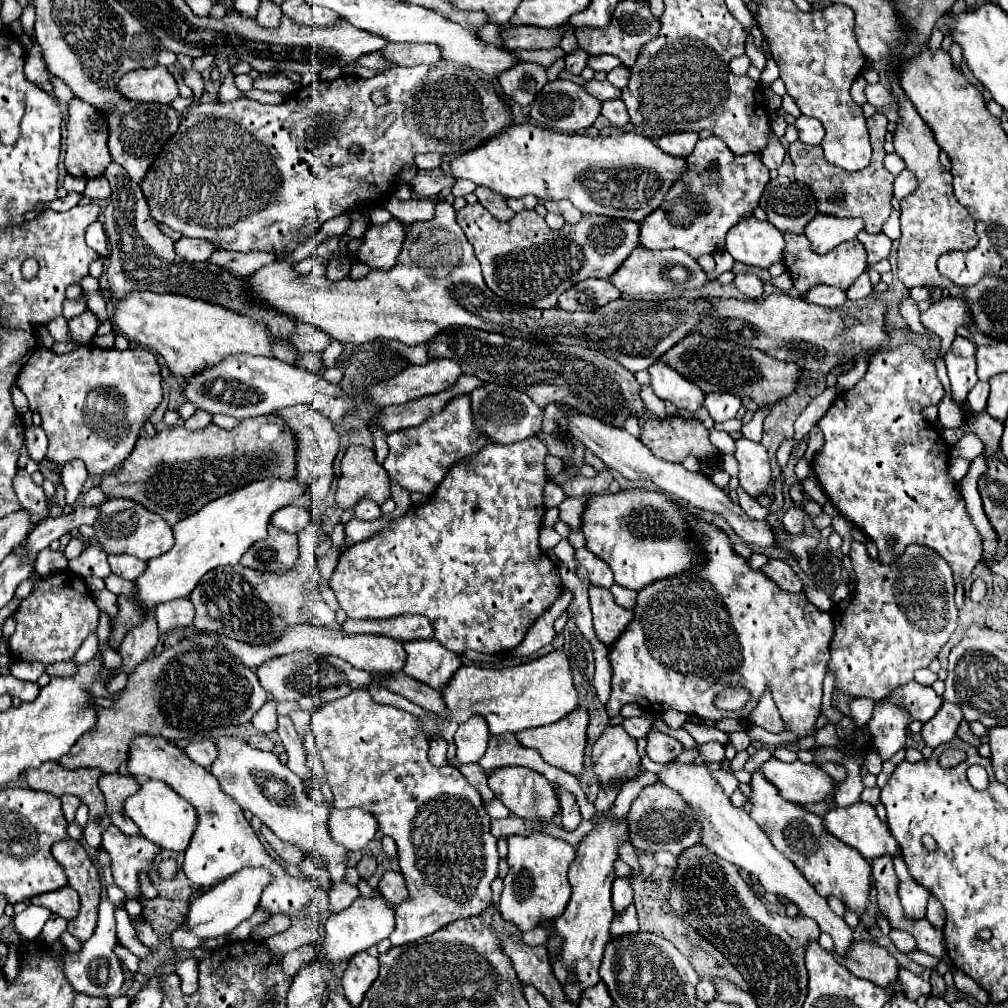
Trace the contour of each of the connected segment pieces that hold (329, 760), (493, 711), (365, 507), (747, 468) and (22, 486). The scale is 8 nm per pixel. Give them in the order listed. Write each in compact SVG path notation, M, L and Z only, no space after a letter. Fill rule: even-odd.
M364 688L334 702L326 702L320 710L312 712L312 732L326 770L326 780L334 794L334 806L362 806L370 810L378 818L380 830L394 838L398 846L400 868L412 898L394 908L396 928L390 934L392 946L402 946L430 936L454 920L478 916L492 904L490 884L498 876L496 838L490 834L490 816L484 810L480 794L466 782L458 768L448 764L438 768L430 764L428 740L420 728L422 722L416 716L394 706L374 702L370 692ZM420 892L438 892L438 904L436 900L428 902L426 896L418 896Z
M552 650L542 658L502 670L462 666L448 682L442 696L452 714L450 720L464 724L472 712L480 714L486 718L492 736L558 722L578 706L578 690L572 682L572 664L564 650Z
M360 500L360 504L356 504L354 510L356 510L358 520L376 520L382 514L380 506L372 504L372 500Z
M740 438L736 442L736 460L740 464L740 486L750 496L766 494L772 480L772 468L768 452L762 444Z
M18 470L14 478L14 490L18 494L18 500L24 504L28 514L32 514L32 522L38 524L38 520L44 520L48 516L48 506L44 498L44 490L32 482L30 474L24 470Z

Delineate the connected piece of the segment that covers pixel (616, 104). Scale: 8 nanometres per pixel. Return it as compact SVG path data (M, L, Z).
M606 100L602 102L602 116L606 116L612 124L612 128L620 128L628 122L628 114L626 114L626 106L622 100Z

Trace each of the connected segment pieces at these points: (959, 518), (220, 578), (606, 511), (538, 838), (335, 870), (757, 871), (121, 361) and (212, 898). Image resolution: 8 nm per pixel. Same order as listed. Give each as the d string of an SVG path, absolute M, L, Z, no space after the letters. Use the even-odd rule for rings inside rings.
M902 344L874 352L866 376L852 390L840 392L828 412L818 420L818 428L824 434L824 446L814 456L812 470L836 510L878 546L878 560L882 564L890 564L896 556L904 554L908 544L916 542L938 552L950 564L954 582L964 582L982 560L982 536L966 512L958 484L948 474L950 446L940 436L938 428L922 416L924 408L940 404L942 398L944 388L936 376L936 368L924 360L920 348ZM890 534L898 540L894 550L886 546Z
M312 518L312 522L302 532L298 532L300 558L296 562L296 568L284 574L260 572L246 568L242 564L224 566L208 572L200 580L196 590L190 594L190 600L196 608L196 618L194 618L196 630L216 632L220 636L238 642L262 646L276 642L288 626L310 622L312 612L308 610L306 602L306 584L312 570L318 566L316 550L320 544L320 532L322 532L320 518Z
M626 490L618 494L594 494L586 504L582 532L588 550L612 568L614 582L630 590L680 576L706 562L702 548L692 540L682 506L662 492Z
M534 832L530 836L508 836L508 864L510 872L504 878L504 890L500 898L500 914L506 922L512 922L522 932L532 930L548 920L554 920L564 912L570 900L568 868L576 850L560 838Z
M222 736L216 746L218 758L210 772L220 782L222 792L232 796L240 808L258 816L280 840L318 854L326 862L332 880L342 880L346 874L348 852L344 852L344 848L340 848L340 844L336 844L328 834L328 812L332 806L308 798L302 780L288 766L280 764L276 754L256 750L236 736Z
M670 764L668 770L662 770L658 776L660 776L662 784L680 792L682 798L696 810L698 822L702 826L700 844L708 846L716 856L732 862L740 870L746 870L748 874L756 876L760 880L760 884L766 888L766 892L782 894L782 896L790 898L804 916L814 918L818 922L820 930L828 932L834 938L834 946L836 946L834 952L838 956L844 958L848 954L848 948L854 940L852 928L840 916L836 916L830 910L828 902L804 880L804 876L796 870L796 866L790 864L790 860L772 846L768 836L748 816L748 812L732 806L728 796L722 792L722 786L710 776L706 766L694 766L694 764L678 764L676 766L676 764Z
M78 346L70 354L62 356L48 348L38 347L22 367L16 384L27 397L29 409L42 416L42 428L50 442L46 460L58 468L58 474L66 462L80 458L90 474L102 476L122 464L134 450L142 424L162 402L160 382L160 366L154 354L144 348L120 352L116 348L102 350L98 346Z
M246 868L244 872L238 872L230 878L226 878L222 884L200 894L192 902L188 920L184 922L184 926L178 926L178 930L174 930L170 934L172 950L174 950L172 958L176 958L180 952L200 948L208 938L218 938L218 936L230 934L242 920L248 920L254 914L260 894L262 894L264 886L268 884L268 880L272 880L272 876L268 876L266 868Z

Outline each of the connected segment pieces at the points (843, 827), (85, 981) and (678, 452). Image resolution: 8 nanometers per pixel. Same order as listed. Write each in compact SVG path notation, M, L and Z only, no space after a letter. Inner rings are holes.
M856 802L856 804L850 804L848 808L840 808L840 806L834 806L832 810L828 810L824 814L824 826L830 834L834 834L836 838L840 838L844 844L856 848L866 860L874 860L878 856L884 856L884 854L892 854L896 856L900 852L894 836L890 834L888 826L876 816L876 810L874 806L866 804L866 802Z
M104 898L98 906L98 924L94 934L90 936L88 942L84 942L82 952L76 954L62 954L62 970L66 974L66 980L82 994L86 996L114 996L120 994L122 982L124 982L124 974L122 974L122 962L116 958L114 954L114 946L116 946L116 920L114 920L114 904Z
M650 416L642 426L640 440L654 452L654 456L668 462L682 462L686 456L694 456L700 462L708 462L710 466L718 466L720 462L720 452L718 448L714 448L714 444L708 438L708 428L696 418L686 420L680 416L666 416L666 418Z

